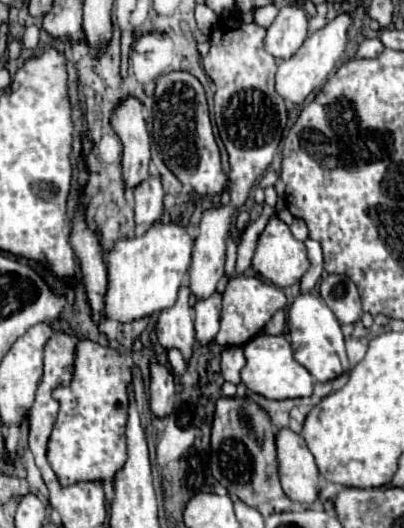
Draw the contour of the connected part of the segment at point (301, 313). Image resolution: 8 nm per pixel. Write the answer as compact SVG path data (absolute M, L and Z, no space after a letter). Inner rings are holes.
M307 292L307 294L299 294L295 298L295 302L289 308L287 318L289 318L289 334L291 334L291 346L293 346L295 360L301 366L305 366L309 370L309 374L321 384L331 382L337 376L341 376L343 366L331 344L331 338L343 338L343 334L341 334L341 324L337 322L331 308L321 298Z

